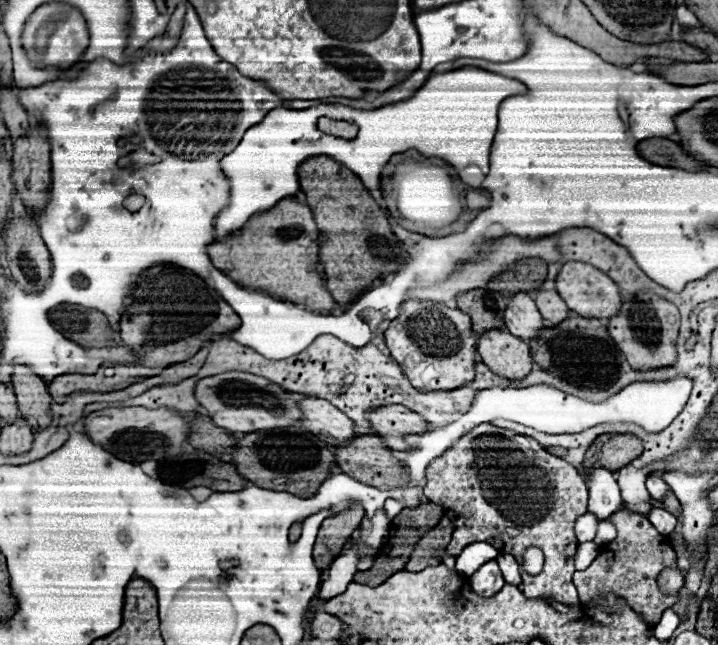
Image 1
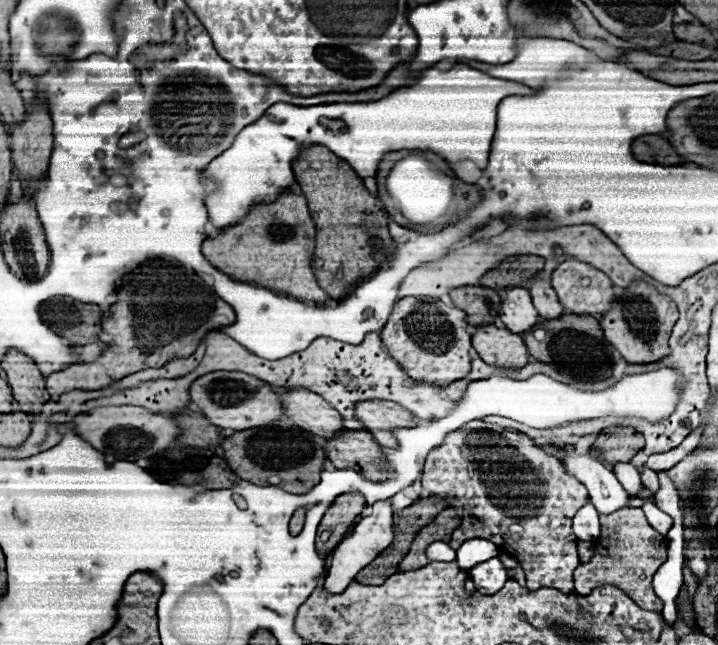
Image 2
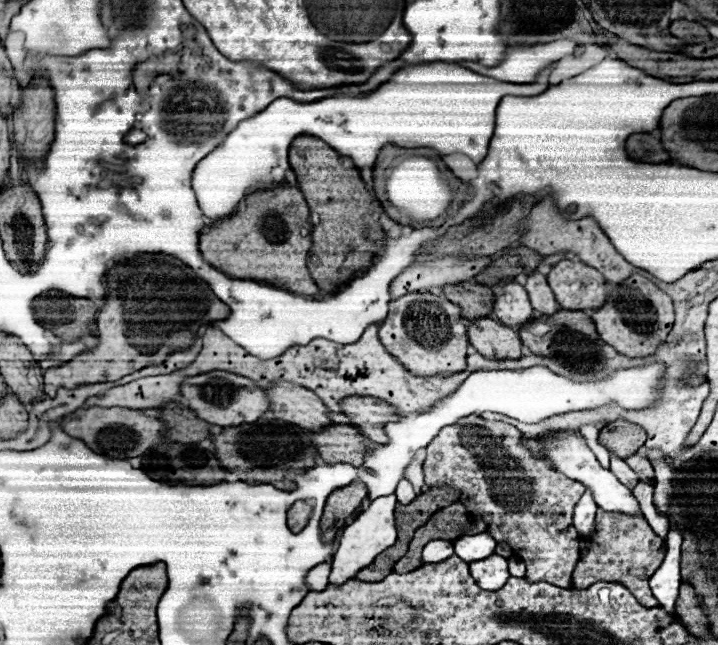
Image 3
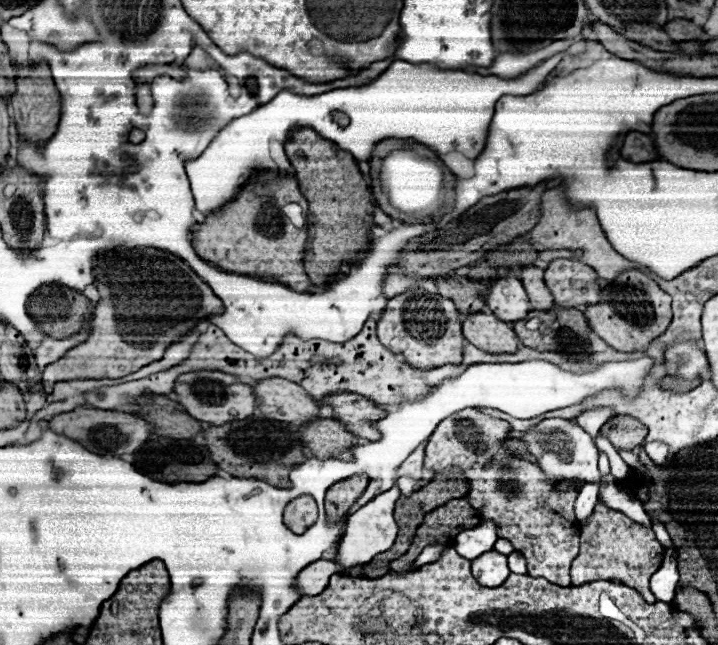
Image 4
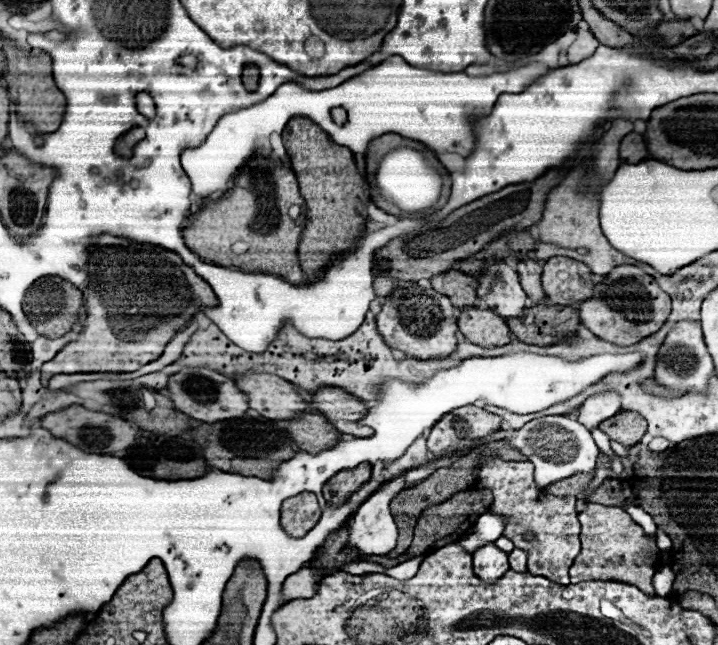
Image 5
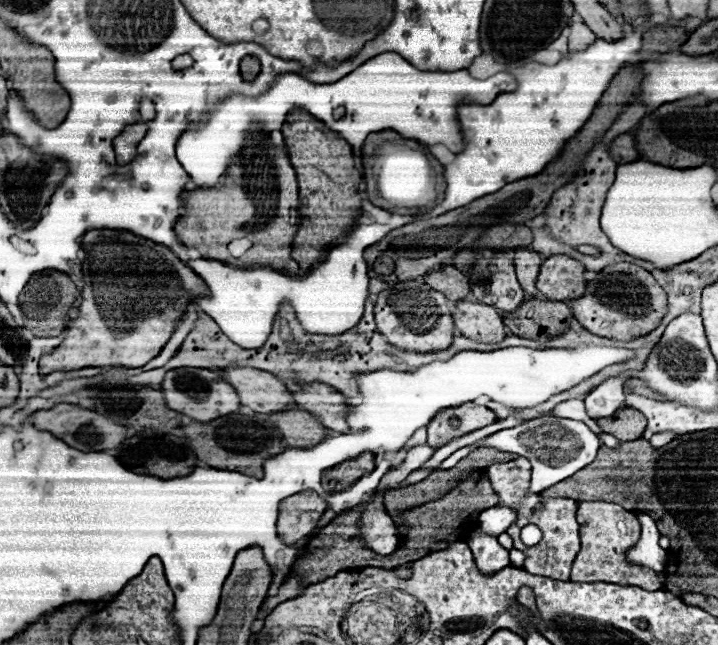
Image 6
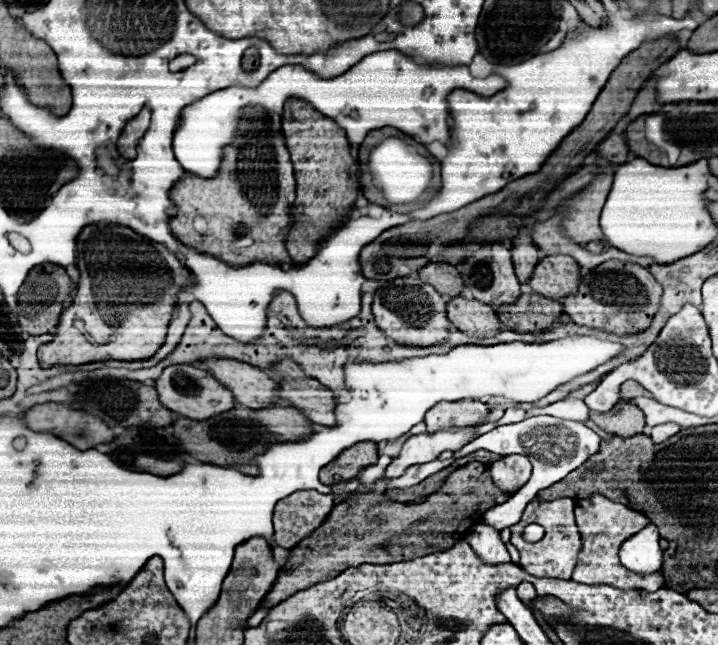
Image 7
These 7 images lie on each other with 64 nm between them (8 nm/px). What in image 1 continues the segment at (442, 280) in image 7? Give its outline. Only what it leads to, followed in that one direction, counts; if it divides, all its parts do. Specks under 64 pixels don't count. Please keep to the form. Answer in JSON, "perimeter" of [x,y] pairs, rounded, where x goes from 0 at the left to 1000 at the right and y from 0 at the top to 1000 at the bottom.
{"perimeter":[[[652,450],[635,459],[638,478],[657,493],[657,512],[671,518],[685,509],[702,505],[705,462],[696,453],[685,450]]]}

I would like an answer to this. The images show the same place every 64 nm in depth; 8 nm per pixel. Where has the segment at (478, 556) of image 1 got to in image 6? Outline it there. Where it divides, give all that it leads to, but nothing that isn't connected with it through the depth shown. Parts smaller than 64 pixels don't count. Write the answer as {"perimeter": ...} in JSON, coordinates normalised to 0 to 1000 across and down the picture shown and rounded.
{"perimeter":[[[688,784],[688,788],[674,791],[669,797],[666,816],[682,831],[694,831],[694,828],[705,825],[713,809],[719,809],[719,791],[716,788],[710,788],[710,784]]]}

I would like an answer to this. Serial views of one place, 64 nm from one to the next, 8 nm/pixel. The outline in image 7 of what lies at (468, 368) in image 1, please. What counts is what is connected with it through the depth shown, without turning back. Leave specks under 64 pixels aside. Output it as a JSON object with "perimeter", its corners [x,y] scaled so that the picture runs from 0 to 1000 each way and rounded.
{"perimeter":[[[557,428],[535,437],[521,456],[518,484],[524,490],[526,509],[535,512],[540,524],[563,536],[602,536],[618,530],[624,521],[627,499],[621,493],[618,462],[599,440],[591,440],[579,428]]]}

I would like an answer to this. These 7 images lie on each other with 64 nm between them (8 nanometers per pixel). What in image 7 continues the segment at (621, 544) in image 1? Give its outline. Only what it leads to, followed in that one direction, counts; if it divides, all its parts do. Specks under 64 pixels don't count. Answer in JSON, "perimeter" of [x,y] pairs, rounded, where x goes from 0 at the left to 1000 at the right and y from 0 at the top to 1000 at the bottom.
{"perimeter":[[[825,766],[822,772],[802,778],[802,809],[805,809],[808,828],[811,828],[811,856],[805,859],[805,871],[802,871],[802,881],[797,890],[799,902],[825,905],[825,909],[847,905],[861,915],[916,915],[916,912],[922,912],[922,905],[925,905],[922,893],[877,890],[877,884],[872,884],[861,868],[864,843],[872,834],[877,834],[880,828],[886,828],[889,822],[894,822],[900,812],[905,812],[903,800],[897,800],[869,781],[852,778],[838,766]]]}

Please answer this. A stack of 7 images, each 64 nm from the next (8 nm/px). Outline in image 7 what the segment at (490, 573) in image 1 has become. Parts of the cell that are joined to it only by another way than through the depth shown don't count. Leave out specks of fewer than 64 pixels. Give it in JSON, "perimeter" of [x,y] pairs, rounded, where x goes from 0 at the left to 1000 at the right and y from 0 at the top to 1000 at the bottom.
{"perimeter":[[[674,809],[660,812],[652,828],[649,828],[649,840],[660,850],[660,856],[680,874],[699,874],[699,871],[710,871],[710,859],[702,847],[702,840],[696,837],[696,825],[685,822],[685,816],[677,816]]]}

